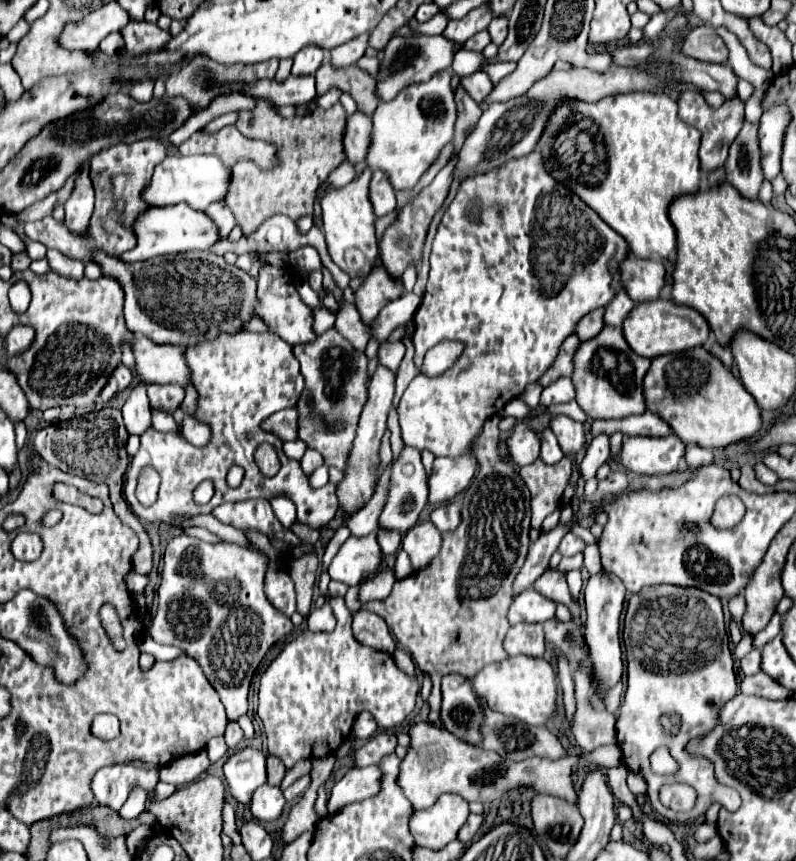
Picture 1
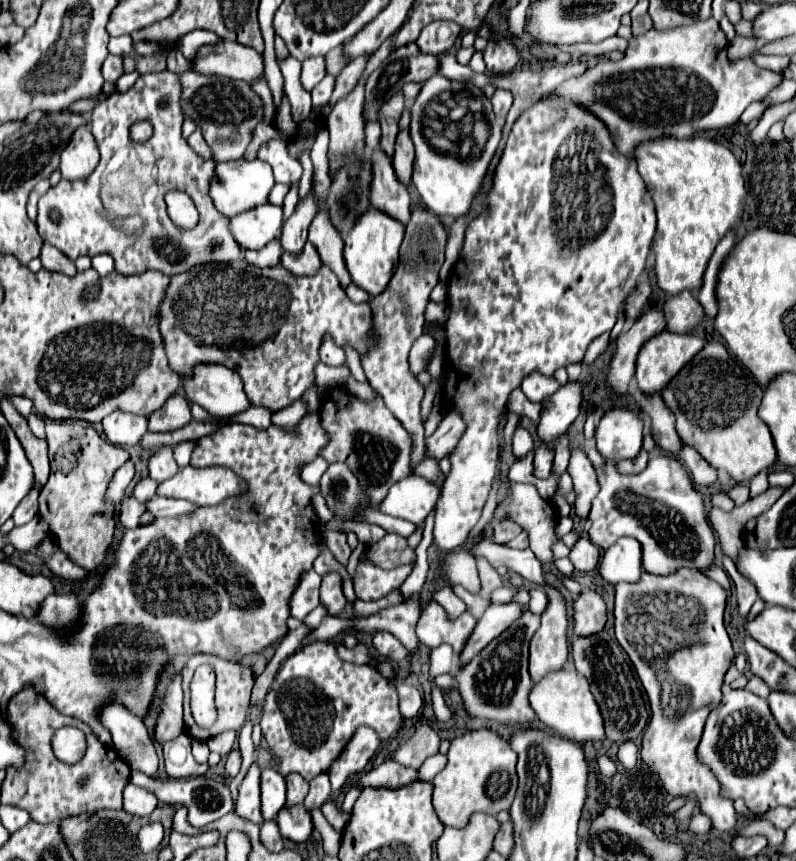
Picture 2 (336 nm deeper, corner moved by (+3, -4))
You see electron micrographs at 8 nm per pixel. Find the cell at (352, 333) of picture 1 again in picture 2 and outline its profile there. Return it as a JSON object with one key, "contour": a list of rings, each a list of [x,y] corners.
{"contour":[[[306,243],[300,257],[292,257],[290,253],[284,253],[282,265],[284,265],[284,269],[288,269],[296,277],[312,277],[320,271],[322,261],[320,261],[316,247],[312,243]]]}

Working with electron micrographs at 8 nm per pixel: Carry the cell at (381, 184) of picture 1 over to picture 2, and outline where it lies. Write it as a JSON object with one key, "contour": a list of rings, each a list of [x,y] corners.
{"contour":[[[404,129],[398,133],[394,157],[392,157],[396,177],[404,187],[408,187],[410,177],[412,177],[412,161],[414,161],[414,145],[412,145],[412,139],[408,135],[408,129]]]}

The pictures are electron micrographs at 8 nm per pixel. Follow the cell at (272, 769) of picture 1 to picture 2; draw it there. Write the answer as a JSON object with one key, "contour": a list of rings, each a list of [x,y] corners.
{"contour":[[[288,775],[286,777],[286,785],[288,785],[288,793],[286,793],[286,803],[288,805],[296,805],[302,803],[306,793],[308,793],[308,781],[304,781],[300,775]]]}

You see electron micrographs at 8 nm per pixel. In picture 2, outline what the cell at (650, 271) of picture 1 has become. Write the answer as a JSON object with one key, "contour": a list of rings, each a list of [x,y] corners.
{"contour":[[[690,291],[666,299],[662,305],[662,313],[666,317],[666,329],[674,333],[690,333],[698,323],[704,321],[702,307],[690,295]]]}

